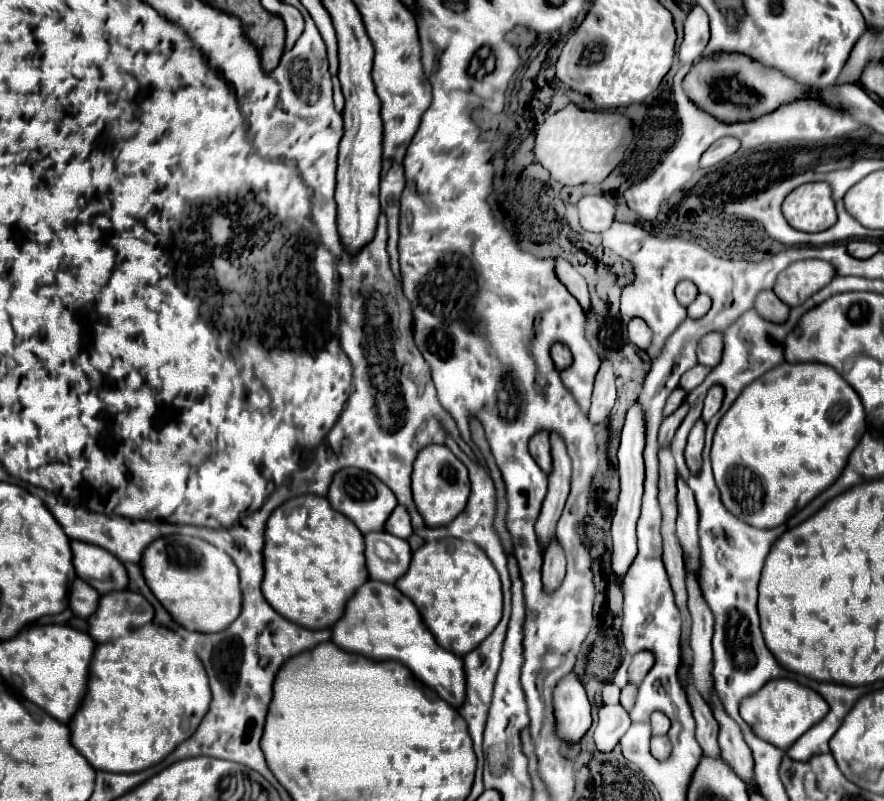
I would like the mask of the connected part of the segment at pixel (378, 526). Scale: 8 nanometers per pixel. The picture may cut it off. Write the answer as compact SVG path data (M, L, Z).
M345 467L345 469L341 469L333 475L327 499L329 499L331 507L335 511L343 513L345 517L349 517L361 533L381 531L389 513L397 505L397 499L393 495L393 491L383 481L379 481L375 475L371 475L367 471L361 471L361 469L355 469L355 467Z

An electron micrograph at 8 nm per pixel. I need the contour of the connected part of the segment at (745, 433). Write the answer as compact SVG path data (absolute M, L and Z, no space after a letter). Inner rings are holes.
M781 363L747 385L717 425L711 463L715 463L715 481L721 491L721 501L735 517L753 527L777 527L841 475L849 453L863 433L863 403L835 369L823 363Z

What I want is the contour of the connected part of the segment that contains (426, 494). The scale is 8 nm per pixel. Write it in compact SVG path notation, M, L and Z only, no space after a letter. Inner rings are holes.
M429 445L419 451L413 465L411 481L413 481L413 499L415 499L417 511L421 513L421 517L429 527L447 525L467 505L467 499L469 499L467 467L445 445Z

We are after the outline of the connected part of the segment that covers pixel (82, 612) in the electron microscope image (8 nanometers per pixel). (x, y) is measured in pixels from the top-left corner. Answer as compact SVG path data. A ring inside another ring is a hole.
M75 579L71 585L71 595L69 595L69 609L73 611L73 615L87 619L99 603L99 593L87 585L83 579Z

